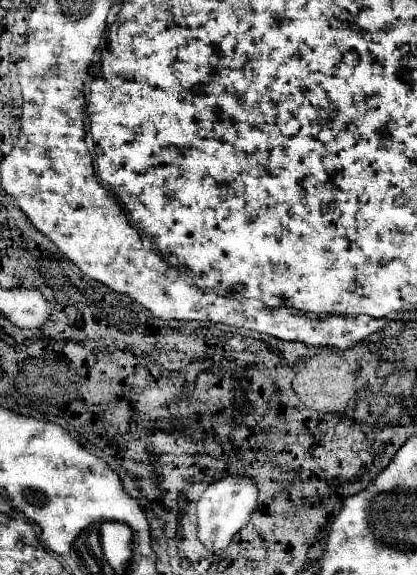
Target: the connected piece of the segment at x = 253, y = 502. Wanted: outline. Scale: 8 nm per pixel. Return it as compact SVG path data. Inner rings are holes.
M227 475L205 489L201 499L197 501L197 523L199 539L209 551L225 549L233 535L251 521L251 515L257 507L257 495L259 495L257 483L247 475Z

